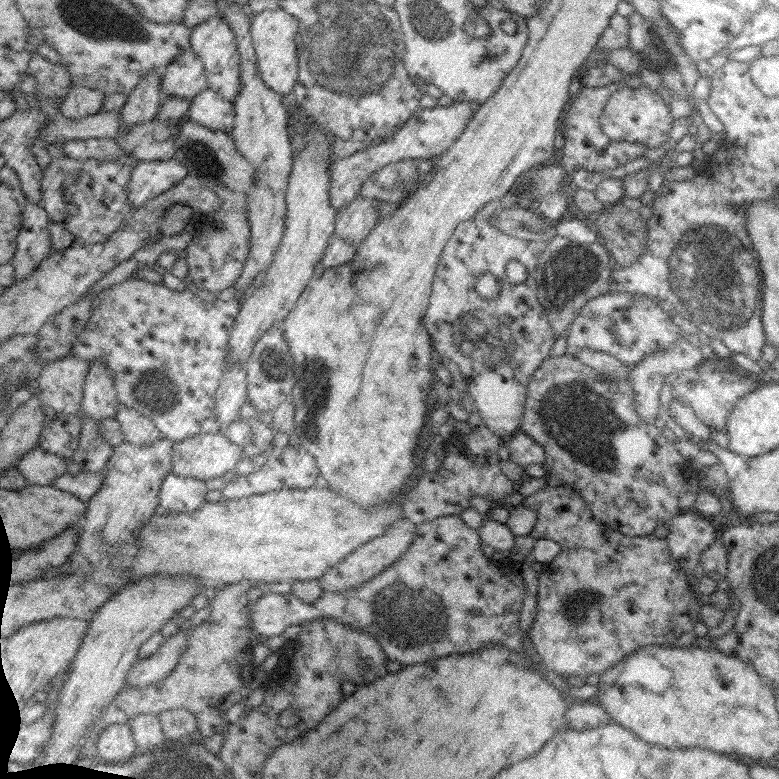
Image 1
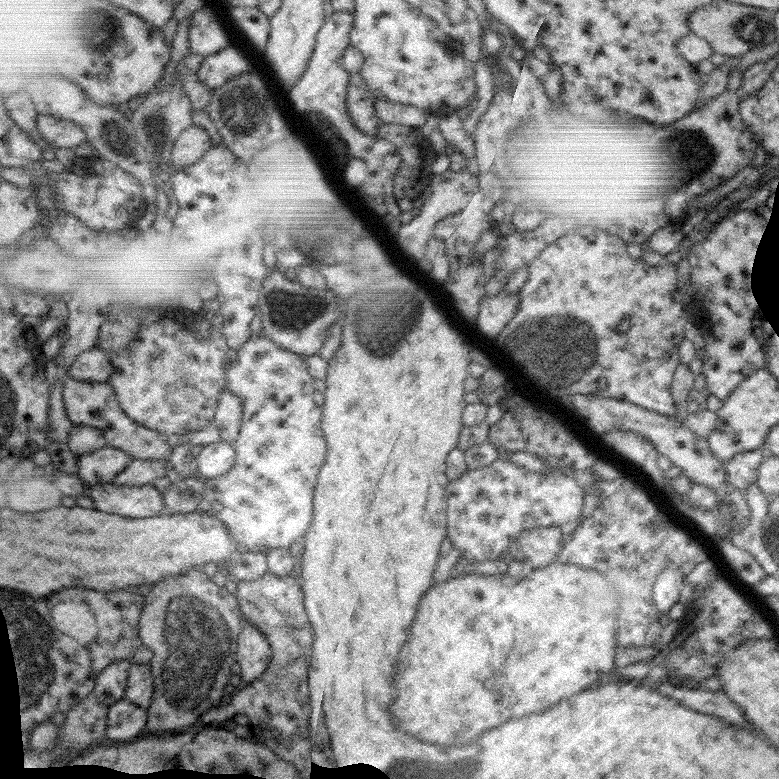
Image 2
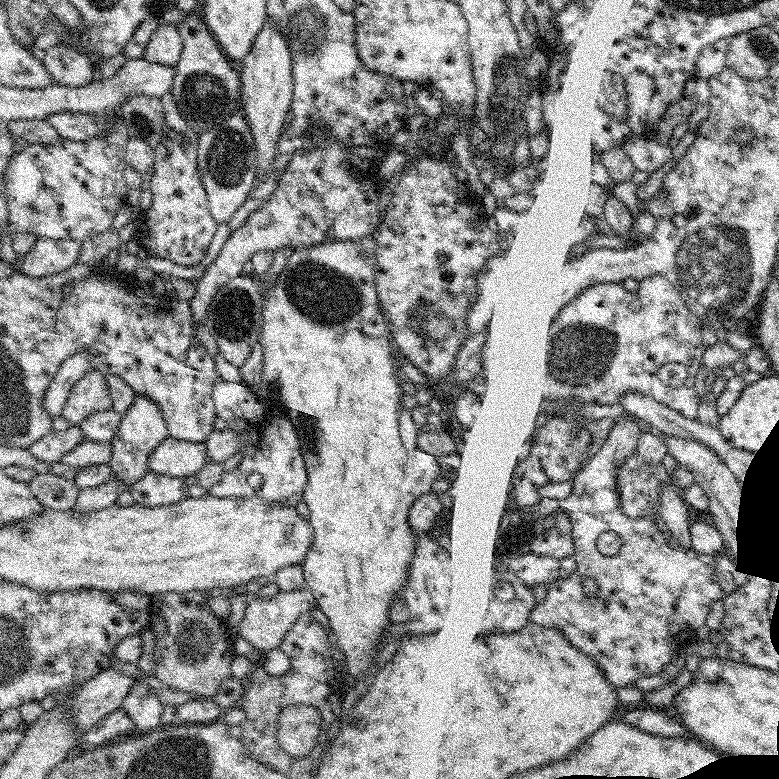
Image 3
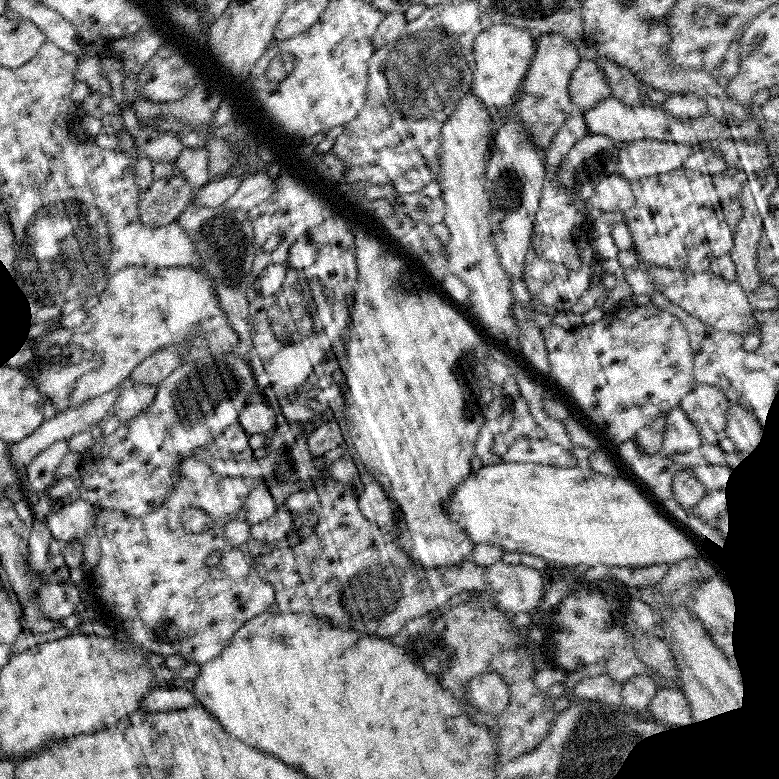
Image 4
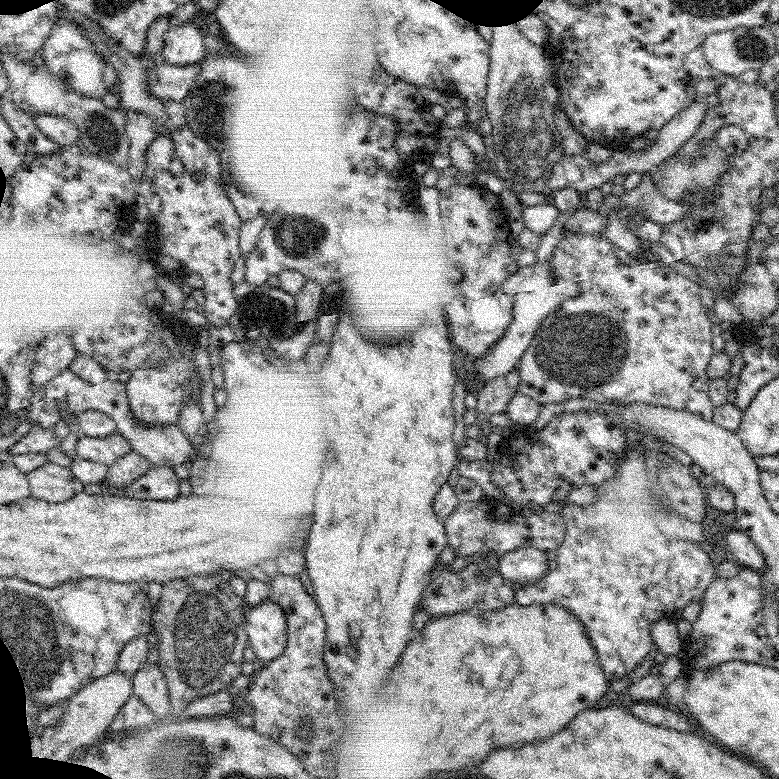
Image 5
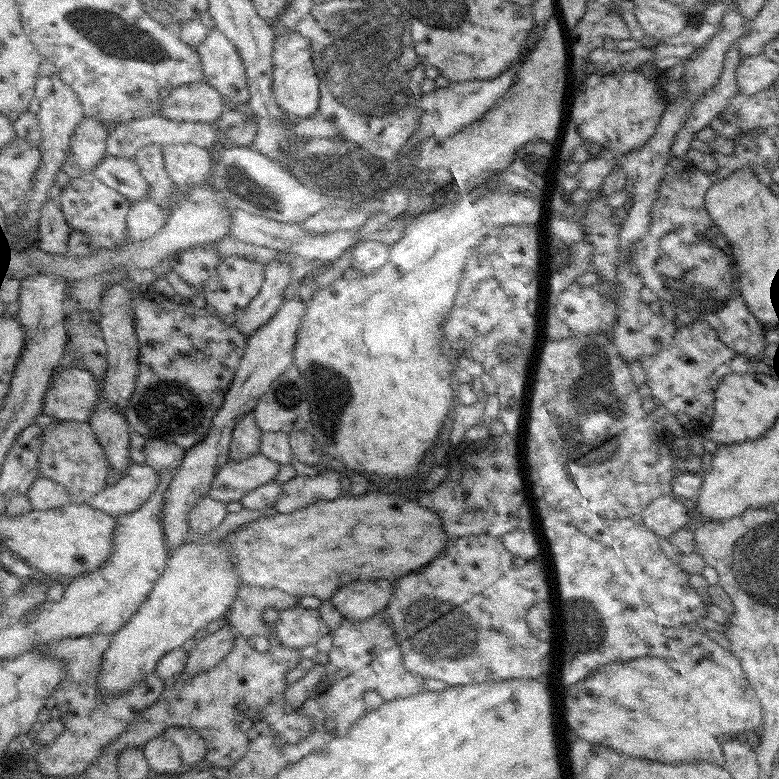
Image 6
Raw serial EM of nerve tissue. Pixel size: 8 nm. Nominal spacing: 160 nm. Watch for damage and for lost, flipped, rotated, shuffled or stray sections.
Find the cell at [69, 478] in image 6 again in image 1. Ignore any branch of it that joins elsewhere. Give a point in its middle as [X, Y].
[63, 435]

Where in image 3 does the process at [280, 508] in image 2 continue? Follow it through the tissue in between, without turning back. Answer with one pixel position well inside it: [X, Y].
[272, 445]

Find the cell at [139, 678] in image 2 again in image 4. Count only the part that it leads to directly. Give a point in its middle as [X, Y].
[634, 693]

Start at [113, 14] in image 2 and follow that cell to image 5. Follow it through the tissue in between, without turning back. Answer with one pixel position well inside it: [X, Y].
[68, 52]

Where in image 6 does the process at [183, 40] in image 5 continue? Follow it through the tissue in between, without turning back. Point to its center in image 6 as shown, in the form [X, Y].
[199, 102]

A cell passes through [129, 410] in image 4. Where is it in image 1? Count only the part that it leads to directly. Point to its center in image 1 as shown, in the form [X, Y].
[646, 380]

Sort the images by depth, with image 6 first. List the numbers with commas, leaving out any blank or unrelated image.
6, 1, 4, 3, 5, 2

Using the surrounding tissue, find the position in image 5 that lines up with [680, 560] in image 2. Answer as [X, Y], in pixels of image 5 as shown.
[668, 591]

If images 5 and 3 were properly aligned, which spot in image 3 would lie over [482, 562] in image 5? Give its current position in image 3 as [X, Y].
[503, 575]

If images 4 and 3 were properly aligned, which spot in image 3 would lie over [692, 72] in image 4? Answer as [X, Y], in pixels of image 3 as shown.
[65, 47]

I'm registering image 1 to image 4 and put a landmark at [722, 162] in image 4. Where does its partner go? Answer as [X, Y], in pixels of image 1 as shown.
[57, 142]

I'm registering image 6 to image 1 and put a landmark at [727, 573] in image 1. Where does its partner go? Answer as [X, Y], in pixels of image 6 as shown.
[710, 557]

